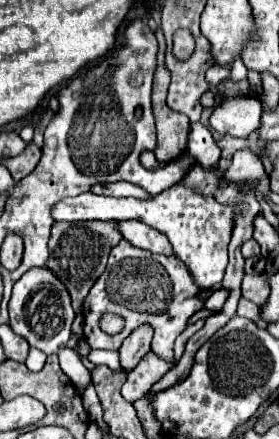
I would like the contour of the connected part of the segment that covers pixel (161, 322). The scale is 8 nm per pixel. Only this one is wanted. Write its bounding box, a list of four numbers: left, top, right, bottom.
[83,241,205,361]

